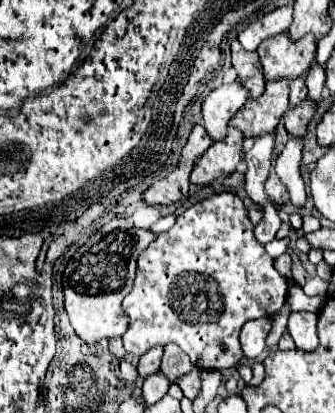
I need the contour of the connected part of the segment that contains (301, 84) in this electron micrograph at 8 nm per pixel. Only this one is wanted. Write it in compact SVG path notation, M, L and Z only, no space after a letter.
M301 75L301 77L291 81L291 97L289 97L291 105L297 105L297 103L301 103L305 99L305 77L307 75Z

